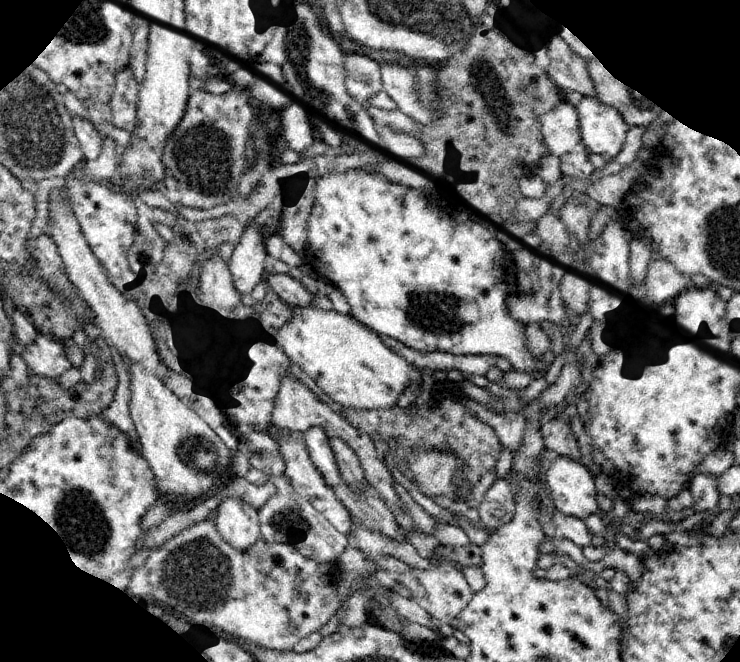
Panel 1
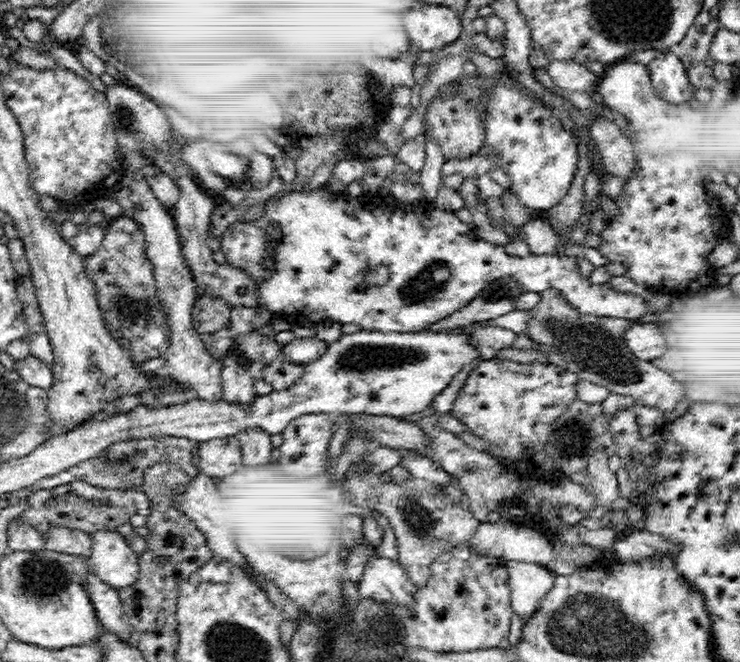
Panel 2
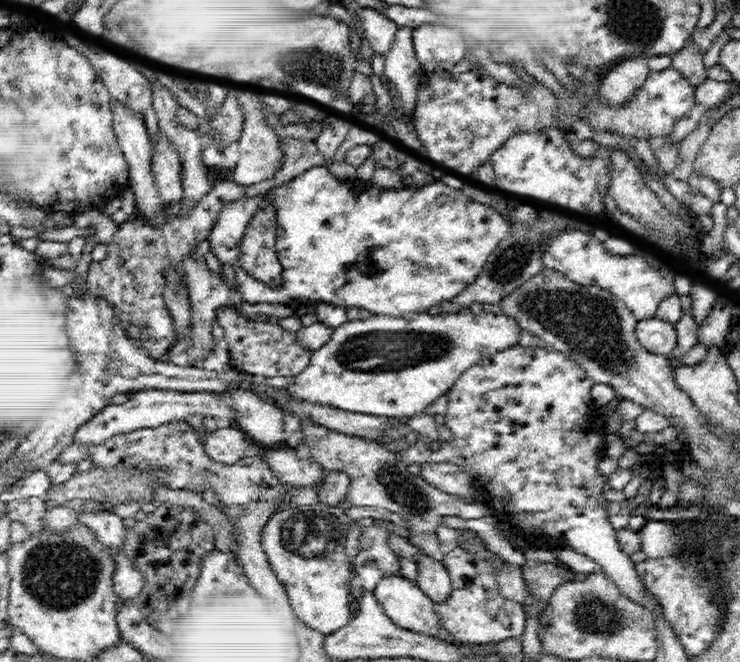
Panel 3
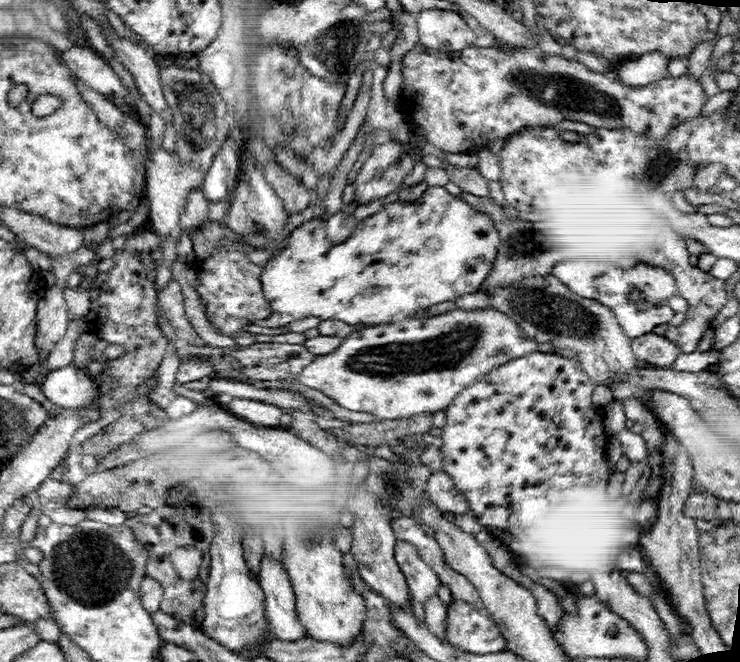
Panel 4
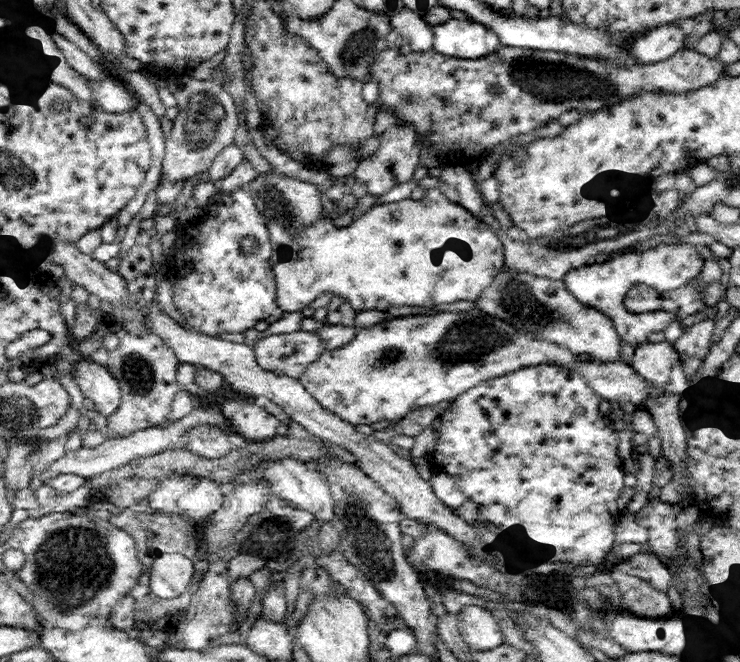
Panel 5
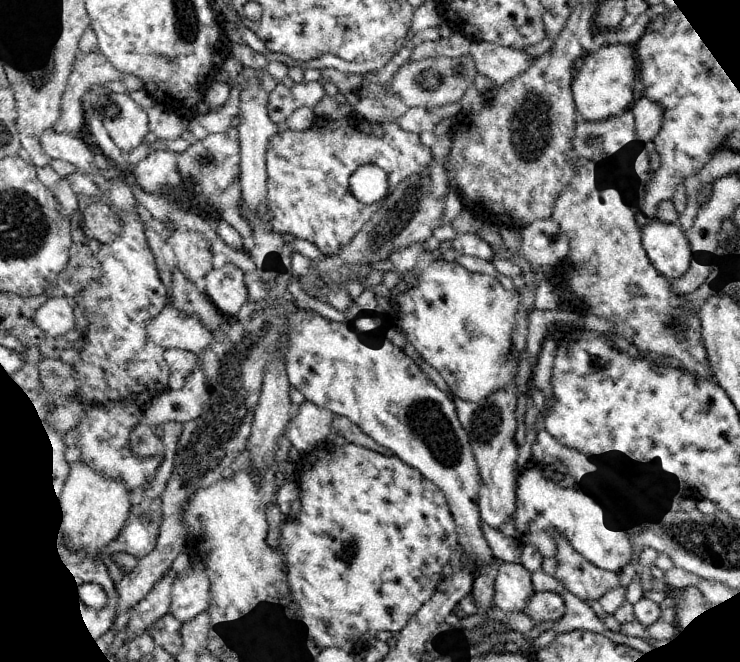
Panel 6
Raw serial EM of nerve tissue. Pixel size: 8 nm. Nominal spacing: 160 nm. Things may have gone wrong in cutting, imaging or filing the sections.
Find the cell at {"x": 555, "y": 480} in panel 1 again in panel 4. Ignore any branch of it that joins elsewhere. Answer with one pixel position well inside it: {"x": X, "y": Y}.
{"x": 653, "y": 348}

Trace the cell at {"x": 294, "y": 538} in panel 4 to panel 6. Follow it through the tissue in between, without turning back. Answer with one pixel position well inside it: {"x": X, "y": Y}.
{"x": 95, "y": 510}

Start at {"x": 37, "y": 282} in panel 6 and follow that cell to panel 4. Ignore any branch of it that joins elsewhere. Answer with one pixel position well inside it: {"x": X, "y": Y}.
{"x": 93, "y": 583}

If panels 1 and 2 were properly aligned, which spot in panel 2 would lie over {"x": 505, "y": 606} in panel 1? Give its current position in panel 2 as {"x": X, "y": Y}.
{"x": 643, "y": 465}

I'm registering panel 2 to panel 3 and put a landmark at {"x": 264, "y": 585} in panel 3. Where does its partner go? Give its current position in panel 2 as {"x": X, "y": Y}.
{"x": 252, "y": 584}

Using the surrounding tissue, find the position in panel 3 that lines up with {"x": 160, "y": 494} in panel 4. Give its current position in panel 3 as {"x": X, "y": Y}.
{"x": 155, "y": 494}

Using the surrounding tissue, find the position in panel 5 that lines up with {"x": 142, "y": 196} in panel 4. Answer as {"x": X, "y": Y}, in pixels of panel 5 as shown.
{"x": 143, "y": 187}

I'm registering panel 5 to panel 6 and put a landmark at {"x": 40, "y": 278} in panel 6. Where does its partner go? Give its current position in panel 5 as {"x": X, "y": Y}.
{"x": 134, "y": 568}

